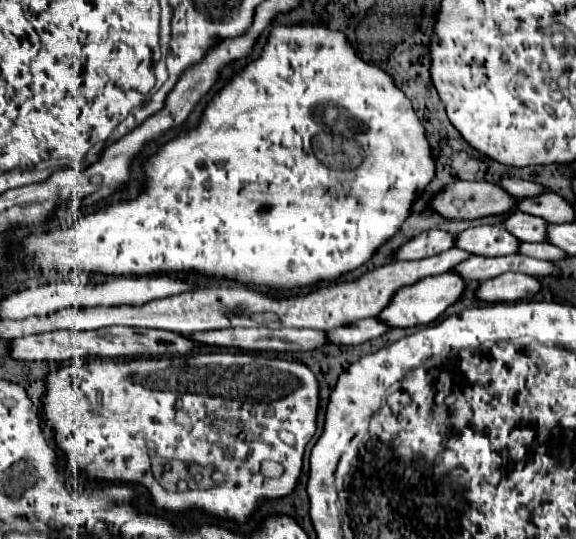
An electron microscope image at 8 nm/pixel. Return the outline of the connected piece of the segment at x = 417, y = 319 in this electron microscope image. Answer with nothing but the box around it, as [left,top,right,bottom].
[378,271,466,327]

